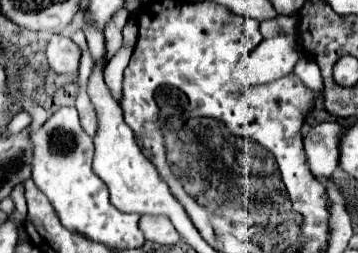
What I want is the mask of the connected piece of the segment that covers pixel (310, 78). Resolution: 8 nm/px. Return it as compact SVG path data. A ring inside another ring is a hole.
M301 57L297 63L295 63L295 75L301 77L301 81L315 89L315 91L323 91L323 79L321 79L321 71L319 67L315 65L315 61L311 57Z

